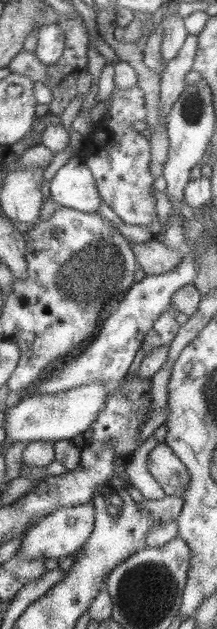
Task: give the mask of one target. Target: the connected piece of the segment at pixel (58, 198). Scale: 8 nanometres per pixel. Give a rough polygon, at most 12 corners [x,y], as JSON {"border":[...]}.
{"border":[[78,156],[52,177],[56,206],[88,214],[105,206]]}

